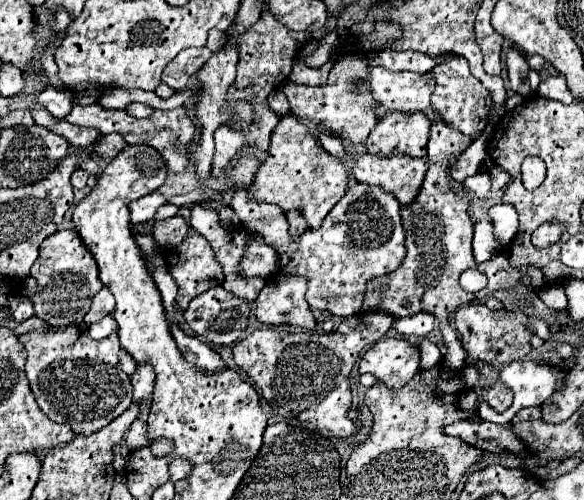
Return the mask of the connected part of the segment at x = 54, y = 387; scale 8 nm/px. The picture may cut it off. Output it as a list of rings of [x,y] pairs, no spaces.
[[[80,328],[56,332],[28,332],[18,336],[27,351],[26,376],[40,410],[58,424],[68,424],[76,434],[92,434],[130,404],[130,376],[120,370],[118,334],[104,340],[92,340]]]

